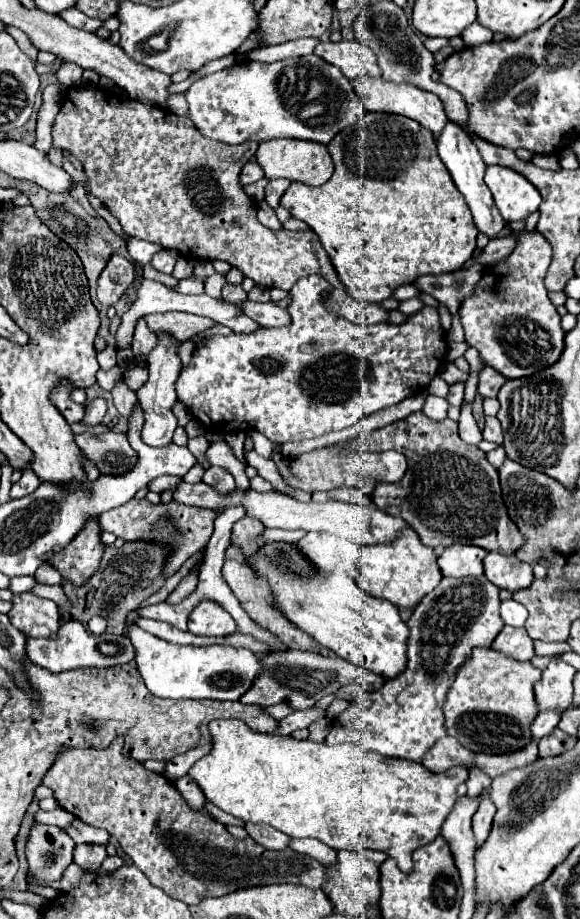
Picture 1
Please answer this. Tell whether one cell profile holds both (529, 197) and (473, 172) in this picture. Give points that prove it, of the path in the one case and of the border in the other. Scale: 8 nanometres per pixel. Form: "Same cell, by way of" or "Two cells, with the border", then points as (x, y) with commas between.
Two cells, with the border (487, 166), (484, 181), (487, 188), (490, 188), (494, 203), (500, 210), (505, 223)

